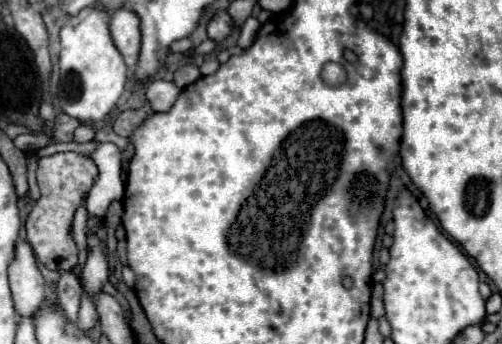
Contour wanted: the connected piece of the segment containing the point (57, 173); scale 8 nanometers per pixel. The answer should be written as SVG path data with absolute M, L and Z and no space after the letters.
M65 151L65 153L55 153L49 157L41 157L37 163L37 183L41 189L41 197L31 209L25 229L27 229L27 241L31 243L37 261L41 261L45 267L53 271L67 271L77 265L77 255L79 249L75 245L71 225L73 225L73 215L83 203L85 195L89 193L91 185L97 179L97 165L93 159Z

